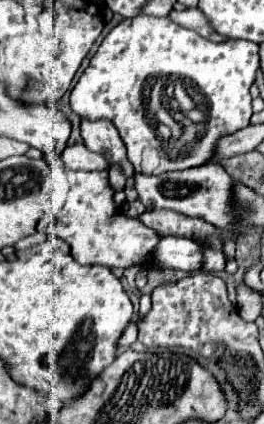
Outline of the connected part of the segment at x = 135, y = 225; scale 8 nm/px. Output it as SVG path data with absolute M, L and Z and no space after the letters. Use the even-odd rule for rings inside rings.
M74 171L68 175L68 179L72 183L72 189L70 189L64 209L58 215L56 235L62 237L70 245L70 253L74 261L80 265L104 265L104 267L120 267L120 269L126 269L130 265L146 265L160 237L152 229L144 227L138 218L131 218L123 212L118 212L114 199L112 199L114 191L108 185L108 171L90 171L90 173Z

